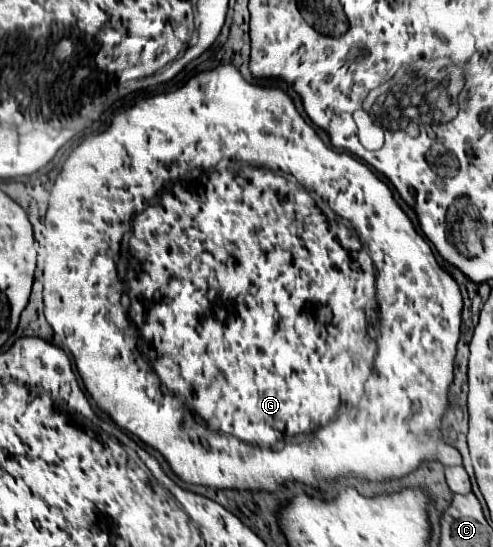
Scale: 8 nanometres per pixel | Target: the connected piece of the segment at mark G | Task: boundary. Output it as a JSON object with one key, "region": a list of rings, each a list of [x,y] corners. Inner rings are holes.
{"region":[[[220,65],[220,67],[216,67],[216,69],[212,69],[212,71],[204,71],[204,73],[198,73],[198,75],[194,75],[194,77],[192,77],[192,79],[190,79],[190,81],[188,81],[188,83],[186,83],[186,85],[184,85],[184,87],[180,87],[180,89],[178,89],[178,91],[172,91],[172,92],[163,92],[163,93],[158,93],[158,94],[156,94],[156,95],[154,95],[154,97],[150,97],[150,96],[148,96],[148,97],[141,97],[141,98],[139,98],[139,99],[138,99],[138,100],[137,100],[137,101],[136,101],[136,102],[135,102],[135,104],[134,104],[134,107],[130,107],[130,109],[126,109],[126,111],[122,111],[122,113],[118,113],[118,115],[116,115],[116,117],[114,117],[114,121],[112,121],[112,125],[110,125],[110,127],[108,127],[108,129],[106,129],[106,131],[104,131],[104,133],[100,133],[100,135],[96,135],[96,137],[88,137],[88,139],[84,139],[84,141],[82,141],[82,143],[80,143],[80,145],[78,145],[78,147],[76,147],[76,149],[74,149],[74,151],[72,151],[72,153],[70,153],[70,157],[68,157],[68,159],[66,159],[66,163],[64,163],[64,167],[62,167],[62,171],[60,171],[60,175],[58,175],[58,179],[56,179],[56,183],[54,183],[54,187],[52,187],[52,193],[50,193],[50,205],[48,205],[48,213],[46,213],[46,223],[44,223],[44,225],[46,225],[46,231],[44,231],[44,275],[42,275],[42,281],[44,281],[44,313],[46,313],[46,321],[48,321],[48,323],[50,323],[50,325],[52,325],[52,329],[54,329],[54,333],[56,333],[56,335],[58,335],[58,337],[60,337],[60,339],[62,339],[62,343],[63,343],[63,344],[64,344],[64,345],[63,345],[63,349],[64,349],[64,350],[65,350],[65,351],[66,351],[66,350],[67,350],[67,351],[68,351],[68,353],[71,353],[71,354],[72,354],[72,358],[73,358],[73,360],[74,360],[74,363],[76,363],[76,369],[78,369],[78,373],[80,373],[80,377],[82,377],[82,381],[84,381],[84,387],[86,387],[86,391],[88,391],[88,393],[90,393],[90,395],[92,395],[92,399],[94,399],[94,401],[96,401],[96,403],[98,403],[98,407],[100,407],[100,409],[104,409],[104,411],[106,411],[106,413],[108,413],[108,415],[110,415],[110,417],[112,417],[112,419],[114,419],[114,423],[116,423],[116,425],[120,425],[120,427],[122,427],[122,429],[126,429],[126,431],[130,431],[130,433],[134,433],[134,435],[136,435],[136,437],[138,437],[138,439],[140,439],[140,441],[144,441],[144,443],[146,443],[146,445],[150,445],[150,447],[154,447],[154,449],[158,449],[158,451],[160,451],[160,453],[162,453],[162,455],[164,455],[164,457],[166,457],[166,459],[168,459],[168,463],[170,463],[170,467],[172,467],[172,471],[174,471],[174,473],[176,473],[176,475],[178,475],[178,477],[180,477],[180,479],[182,479],[182,481],[188,481],[188,483],[200,483],[200,485],[206,485],[206,487],[220,487],[220,489],[264,489],[264,491],[276,491],[276,489],[278,489],[278,487],[280,487],[280,485],[282,485],[282,483],[284,483],[284,481],[288,481],[288,483],[294,483],[294,481],[296,481],[296,483],[306,483],[306,485],[312,485],[312,487],[320,487],[320,485],[322,485],[322,483],[324,483],[324,481],[330,481],[330,479],[346,479],[346,477],[352,477],[352,475],[354,475],[354,477],[364,477],[364,479],[372,479],[372,481],[378,481],[378,479],[388,479],[388,477],[402,477],[402,475],[406,475],[406,473],[410,473],[410,471],[414,471],[414,469],[416,469],[416,467],[418,467],[418,465],[420,465],[420,461],[424,461],[424,459],[440,459],[440,461],[442,461],[442,463],[444,463],[444,465],[462,465],[462,455],[460,455],[460,453],[458,453],[458,449],[456,449],[456,447],[450,447],[450,445],[440,445],[440,443],[438,443],[438,439],[436,439],[436,437],[432,437],[432,427],[434,427],[434,425],[438,425],[438,421],[440,421],[440,417],[442,417],[442,415],[444,415],[444,411],[446,411],[446,391],[448,391],[448,385],[450,385],[450,379],[452,379],[452,363],[454,363],[454,355],[456,355],[456,343],[458,343],[458,337],[460,337],[460,313],[462,313],[462,297],[460,297],[460,289],[458,289],[458,285],[456,285],[456,281],[454,281],[454,279],[452,279],[452,277],[450,277],[450,275],[448,275],[448,273],[446,273],[446,271],[444,271],[444,269],[440,269],[440,265],[438,265],[438,263],[436,263],[436,259],[434,259],[434,255],[432,255],[432,249],[430,249],[430,245],[428,245],[428,243],[426,243],[426,241],[424,241],[424,237],[422,237],[422,235],[420,235],[420,233],[418,233],[418,231],[416,231],[416,229],[414,229],[414,225],[412,225],[412,221],[410,221],[410,219],[408,219],[408,215],[406,215],[406,213],[404,213],[404,211],[402,211],[402,209],[400,209],[400,207],[398,207],[398,203],[396,203],[396,201],[394,201],[394,197],[392,197],[392,193],[390,193],[390,189],[388,189],[388,185],[386,185],[386,183],[384,183],[384,181],[380,181],[380,179],[378,179],[378,177],[376,177],[376,175],[374,175],[374,171],[372,171],[372,169],[370,169],[370,167],[368,167],[368,165],[366,165],[366,163],[362,163],[362,159],[358,159],[358,157],[354,157],[354,155],[350,155],[350,153],[342,153],[342,151],[334,151],[334,149],[330,149],[330,147],[326,147],[326,145],[324,145],[324,141],[322,141],[322,139],[320,139],[320,137],[318,137],[318,135],[316,135],[316,131],[314,131],[314,129],[312,129],[312,127],[310,127],[310,125],[308,125],[308,123],[306,123],[306,121],[304,121],[304,119],[302,119],[302,115],[300,115],[300,113],[298,113],[298,111],[296,111],[296,107],[294,107],[294,101],[292,101],[292,99],[290,99],[290,97],[288,97],[288,95],[286,95],[286,93],[284,93],[284,91],[282,91],[282,89],[278,89],[278,87],[256,87],[256,85],[250,85],[250,83],[246,83],[246,81],[244,81],[244,79],[242,79],[242,75],[240,75],[240,71],[238,71],[238,69],[236,69],[236,67],[234,67],[234,65]],[[222,159],[230,159],[230,161],[244,161],[244,163],[242,163],[242,165],[244,165],[244,167],[242,167],[242,169],[226,169],[226,167],[216,167],[216,165],[218,165],[218,163],[220,163],[220,161],[222,161]],[[256,167],[258,167],[258,169],[288,169],[288,175],[290,175],[290,177],[294,177],[294,179],[296,179],[296,181],[298,181],[298,183],[300,183],[300,185],[302,185],[302,187],[298,187],[298,183],[290,183],[290,179],[288,179],[288,177],[284,177],[284,175],[274,175],[274,171],[258,171],[258,169],[256,169]],[[132,217],[134,217],[134,221],[136,221],[136,217],[148,217],[148,239],[146,239],[146,237],[142,237],[142,241],[136,241],[136,247],[132,247],[132,257],[134,257],[134,259],[136,259],[136,261],[138,261],[138,263],[140,263],[140,273],[138,273],[138,275],[136,275],[136,273],[134,273],[134,271],[130,271],[130,273],[128,273],[128,279],[126,279],[126,283],[124,283],[124,287],[126,287],[126,291],[128,291],[128,293],[130,293],[130,297],[134,297],[134,307],[132,307],[132,309],[134,309],[134,321],[132,321],[132,317],[130,317],[130,315],[128,315],[128,311],[126,311],[126,309],[124,309],[124,305],[120,305],[120,293],[122,293],[122,287],[120,287],[120,277],[118,277],[118,275],[116,275],[116,271],[118,271],[118,269],[116,269],[116,265],[118,265],[118,259],[120,259],[120,239],[122,239],[122,237],[124,237],[124,233],[128,233],[128,231],[130,231],[130,221],[132,221]],[[346,223],[348,223],[348,225],[350,225],[350,227],[352,227],[352,229],[354,229],[354,231],[356,231],[356,235],[358,235],[358,237],[360,237],[360,239],[358,239],[358,237],[356,237],[356,235],[352,235],[352,233],[350,233],[350,227],[346,227]],[[374,295],[376,295],[376,299],[378,299],[378,307],[380,307],[380,335],[378,335],[378,353],[376,353],[376,345],[374,345],[374,331],[376,331],[376,327],[372,327],[372,329],[370,329],[370,319],[374,319],[374,317],[376,317],[376,299],[374,299]],[[138,333],[140,333],[140,335],[142,335],[142,339],[144,339],[144,343],[146,343],[146,347],[148,347],[148,349],[146,349],[146,357],[148,357],[148,361],[150,361],[150,363],[148,363],[148,361],[146,361],[146,359],[144,359],[144,357],[142,357],[142,353],[140,353],[140,351],[138,351],[138,347],[136,347],[136,345],[138,345],[138,339],[140,339],[140,335],[138,335]],[[180,399],[182,399],[182,401],[184,401],[184,403],[186,403],[186,405],[190,405],[190,407],[194,407],[194,411],[196,411],[196,413],[198,413],[198,415],[200,415],[200,417],[202,417],[202,419],[204,419],[204,421],[206,421],[206,423],[210,423],[210,427],[214,427],[214,429],[216,429],[216,431],[218,431],[218,433],[216,433],[216,431],[212,431],[212,429],[210,429],[210,427],[206,427],[206,425],[204,425],[204,423],[202,423],[202,419],[200,419],[200,417],[198,417],[198,415],[196,415],[196,413],[192,413],[192,411],[190,411],[190,409],[188,409],[188,407],[184,407],[184,405],[182,405],[182,403],[180,403]],[[342,403],[348,403],[348,405],[356,405],[356,407],[352,407],[352,413],[350,413],[350,415],[338,415],[338,417],[336,417],[336,413],[338,413],[338,411],[340,411],[340,405],[342,405]]]}

